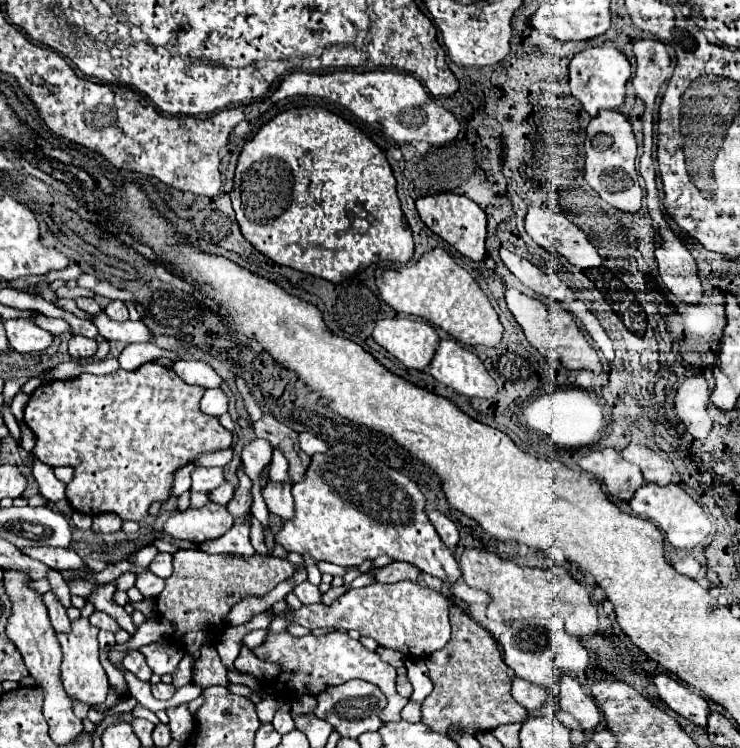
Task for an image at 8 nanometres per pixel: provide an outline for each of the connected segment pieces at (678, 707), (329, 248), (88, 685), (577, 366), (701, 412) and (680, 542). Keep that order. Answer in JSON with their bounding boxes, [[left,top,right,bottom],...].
[[654,674,708,728],[230,108,414,282],[58,618,108,706],[506,286,602,374],[676,374,712,440],[630,484,710,550]]

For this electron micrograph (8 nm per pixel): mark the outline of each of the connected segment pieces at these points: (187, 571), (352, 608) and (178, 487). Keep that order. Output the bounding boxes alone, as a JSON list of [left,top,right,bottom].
[[156,550,294,660],[244,582,450,658],[172,464,194,496]]

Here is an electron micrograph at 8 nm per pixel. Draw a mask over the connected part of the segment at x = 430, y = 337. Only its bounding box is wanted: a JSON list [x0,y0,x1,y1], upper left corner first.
[372,318,440,370]

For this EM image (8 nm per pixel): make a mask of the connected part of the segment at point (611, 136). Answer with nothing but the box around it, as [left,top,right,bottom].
[586,110,642,212]

